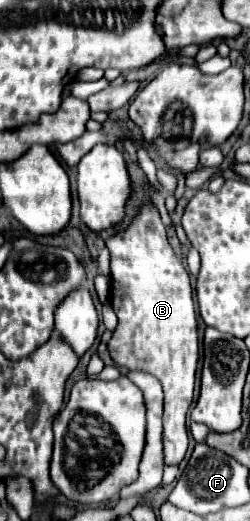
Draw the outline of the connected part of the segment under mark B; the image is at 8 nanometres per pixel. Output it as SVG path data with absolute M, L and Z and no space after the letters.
M144 204L138 208L132 224L106 240L110 250L110 268L112 268L112 308L120 320L116 332L108 342L112 360L126 370L142 370L156 376L164 388L164 462L180 464L188 450L188 430L186 414L194 396L196 366L200 358L198 342L198 320L192 298L192 282L184 264L174 254L166 238L166 228L160 220L160 212L154 204Z

